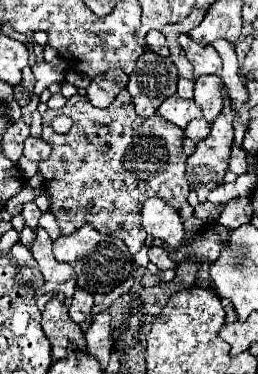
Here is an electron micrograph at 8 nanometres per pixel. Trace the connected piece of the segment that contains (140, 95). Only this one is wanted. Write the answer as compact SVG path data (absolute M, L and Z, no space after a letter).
M153 51L137 59L137 69L129 75L127 91L133 97L135 111L141 117L157 113L159 105L177 91L177 67Z

